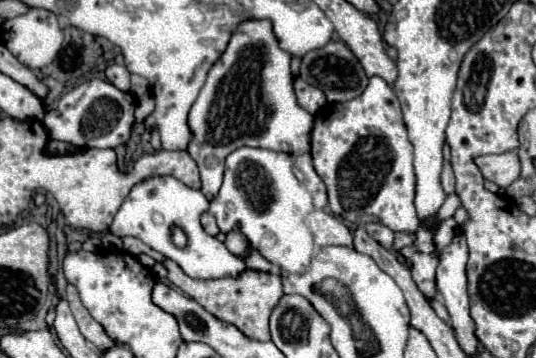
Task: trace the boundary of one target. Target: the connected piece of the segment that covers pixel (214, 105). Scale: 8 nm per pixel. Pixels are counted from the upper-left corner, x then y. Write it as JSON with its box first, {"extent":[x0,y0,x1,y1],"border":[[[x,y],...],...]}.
{"extent":[187,21,313,201],"border":[[[243,21],[221,59],[211,67],[187,119],[193,135],[187,153],[199,167],[201,193],[209,201],[219,193],[225,157],[231,151],[243,145],[289,155],[307,153],[311,149],[313,115],[297,105],[289,63],[291,55],[279,47],[271,21]]]}

